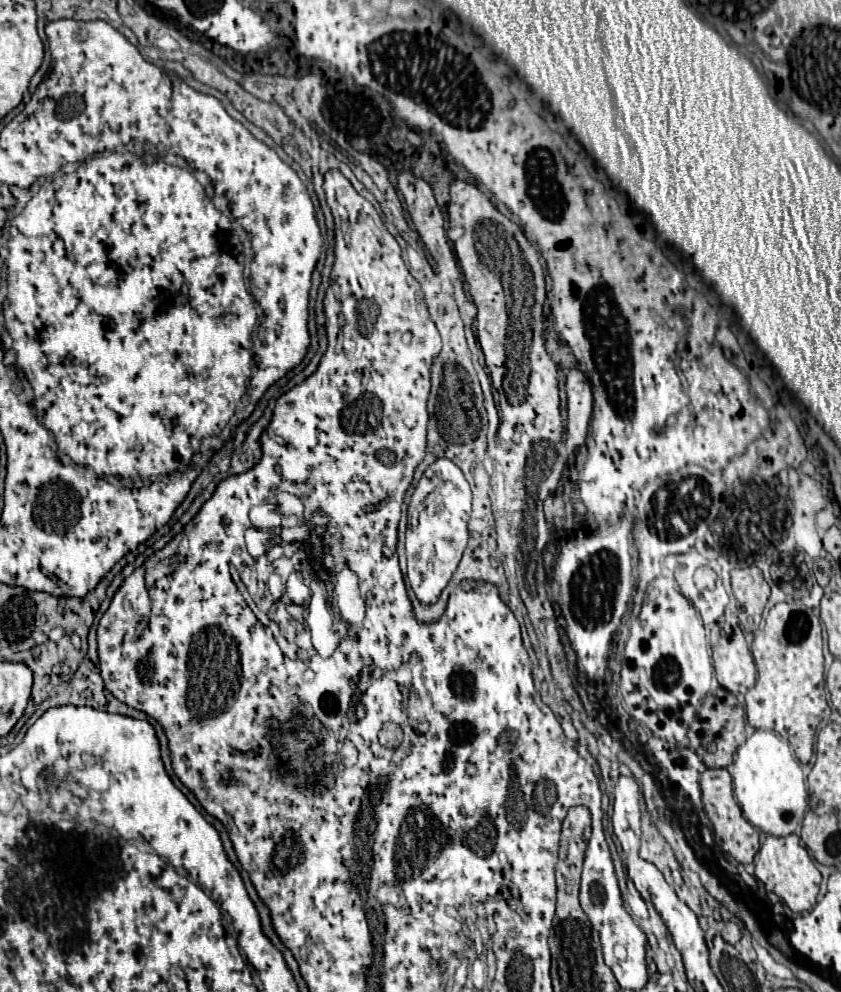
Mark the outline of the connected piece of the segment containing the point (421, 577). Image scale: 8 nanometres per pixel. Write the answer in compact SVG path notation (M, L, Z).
M438 458L434 464L430 464L414 488L408 504L406 556L408 582L422 604L434 604L458 568L468 542L470 506L470 486L462 470L448 458Z

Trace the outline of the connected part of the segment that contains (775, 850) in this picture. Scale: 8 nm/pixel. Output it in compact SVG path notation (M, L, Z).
M790 834L784 838L766 836L766 840L762 842L762 848L758 852L758 858L756 858L754 876L766 886L768 892L778 894L780 900L792 912L812 910L816 896L818 896L818 890L820 890L820 882L822 882L822 874L816 868L814 858L810 856L808 848L800 842L800 838L796 834Z

